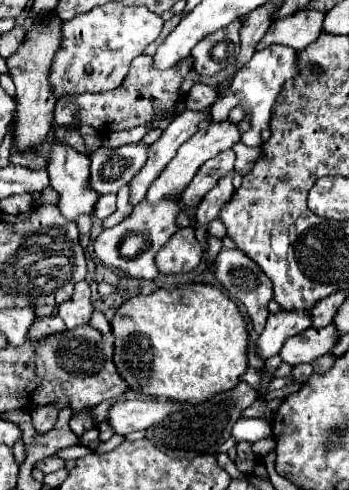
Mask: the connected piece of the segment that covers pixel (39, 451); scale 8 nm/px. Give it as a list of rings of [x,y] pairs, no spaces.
[[[64,408],[59,412],[52,430],[42,435],[38,432],[31,432],[29,438],[23,438],[25,440],[25,450],[27,450],[25,460],[35,464],[35,462],[39,462],[47,456],[53,456],[61,448],[75,446],[79,442],[79,438],[69,428],[69,420],[72,415],[73,412],[70,408]]]

